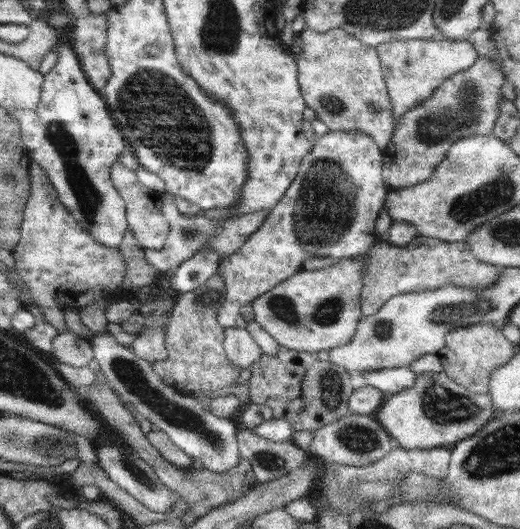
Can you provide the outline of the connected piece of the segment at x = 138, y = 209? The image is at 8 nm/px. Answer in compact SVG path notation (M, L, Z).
M120 159L110 167L110 179L124 200L127 225L132 228L132 233L138 243L144 249L160 250L166 242L166 236L168 236L168 230L170 230L170 226L168 226L162 213L164 195L142 185L136 172L126 168Z

